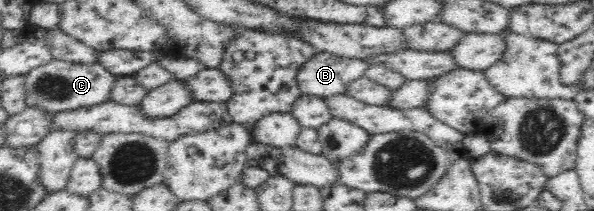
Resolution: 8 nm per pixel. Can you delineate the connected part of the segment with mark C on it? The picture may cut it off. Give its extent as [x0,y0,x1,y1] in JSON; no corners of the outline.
[23,58,117,114]

